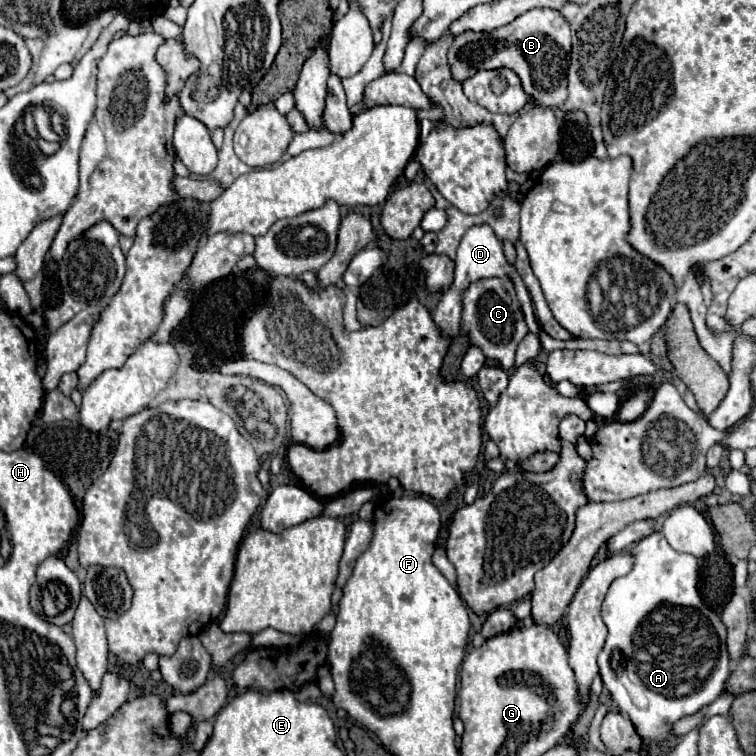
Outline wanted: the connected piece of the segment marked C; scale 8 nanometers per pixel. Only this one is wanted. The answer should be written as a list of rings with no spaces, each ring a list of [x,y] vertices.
[[[484,278],[472,282],[462,294],[462,332],[468,336],[468,342],[478,346],[490,362],[504,370],[512,370],[516,348],[528,334],[514,284],[504,278]]]

